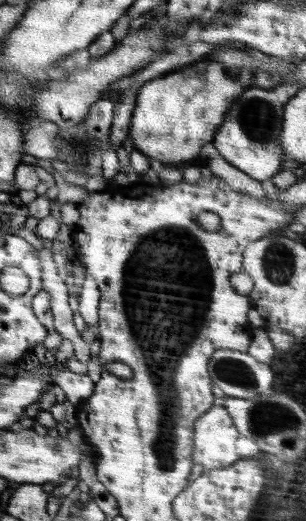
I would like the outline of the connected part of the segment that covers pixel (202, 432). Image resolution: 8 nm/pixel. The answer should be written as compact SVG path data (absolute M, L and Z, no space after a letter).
M224 406L210 407L201 415L196 423L196 436L194 437L194 462L202 465L204 471L215 470L232 465L238 461L235 443L240 435L236 421Z

